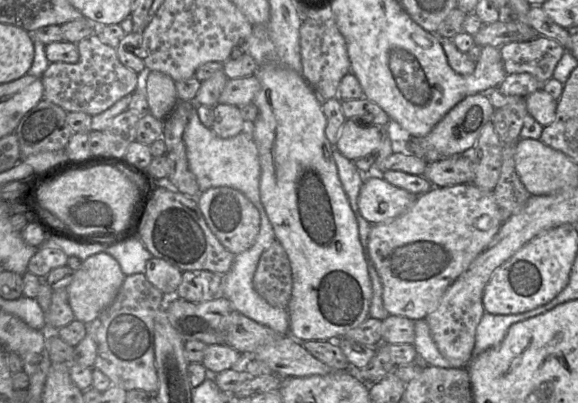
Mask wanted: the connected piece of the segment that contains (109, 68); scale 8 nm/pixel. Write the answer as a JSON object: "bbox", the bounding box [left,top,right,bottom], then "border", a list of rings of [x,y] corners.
{"bbox":[42,34,139,116],"border":[[[96,34],[77,43],[79,60],[70,64],[50,63],[42,76],[44,99],[67,112],[83,112],[90,116],[100,114],[139,87],[139,76],[118,59],[116,48],[100,41]]]}

